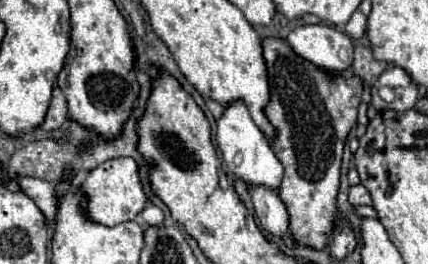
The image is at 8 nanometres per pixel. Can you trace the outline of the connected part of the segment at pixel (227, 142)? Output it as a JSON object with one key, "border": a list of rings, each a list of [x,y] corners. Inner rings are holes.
{"border":[[[235,101],[233,105],[225,107],[223,117],[217,121],[217,143],[223,153],[223,161],[227,163],[229,171],[235,177],[243,179],[251,187],[263,185],[273,191],[279,189],[281,179],[283,179],[283,165],[275,157],[273,149],[269,147],[267,137],[261,133],[261,129],[257,129],[253,119],[249,117],[249,111],[245,109],[243,101]]]}

